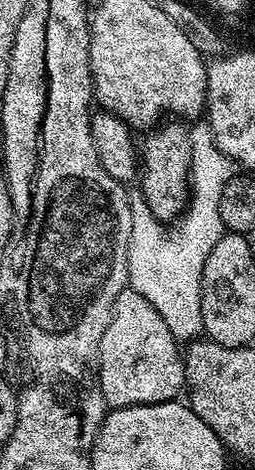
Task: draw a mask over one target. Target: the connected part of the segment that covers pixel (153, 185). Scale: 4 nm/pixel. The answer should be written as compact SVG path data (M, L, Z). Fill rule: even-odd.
M182 121L159 122L149 128L142 141L140 139L140 180L141 198L146 200L148 209L163 221L174 221L181 216L191 202L190 166L192 165L192 131Z

